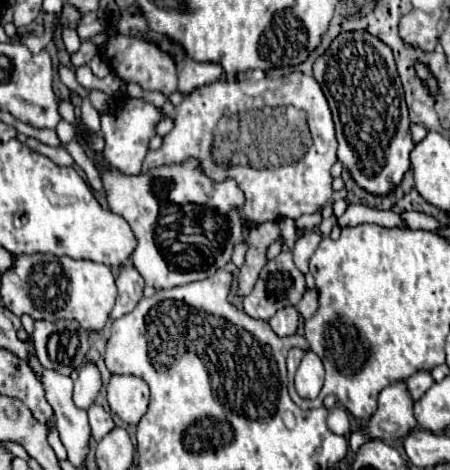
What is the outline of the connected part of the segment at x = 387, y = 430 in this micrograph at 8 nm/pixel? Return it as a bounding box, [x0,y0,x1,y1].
[349,383,417,451]

